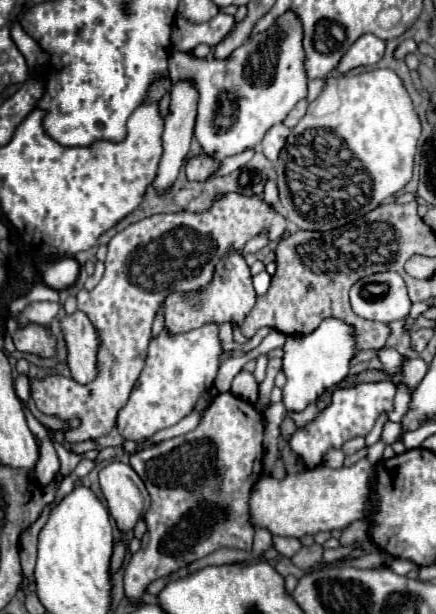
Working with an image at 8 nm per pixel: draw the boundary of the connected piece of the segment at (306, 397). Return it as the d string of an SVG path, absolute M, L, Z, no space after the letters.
M324 318L316 330L310 334L290 334L286 336L282 370L286 374L286 384L282 388L282 402L288 412L302 412L308 404L318 404L318 400L340 386L350 374L350 362L358 354L354 326L340 318Z

